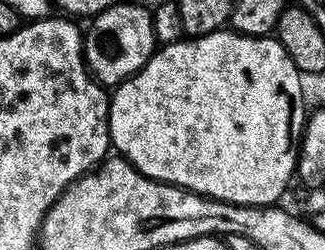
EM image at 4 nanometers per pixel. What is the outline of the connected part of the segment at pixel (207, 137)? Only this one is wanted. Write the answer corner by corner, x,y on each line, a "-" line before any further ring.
224,28
208,34
200,34
197,38
182,37
178,42
160,45
151,59
143,65
131,78
126,78
119,86
114,87
109,98
107,111
107,129
111,131
111,146
128,162
132,162
138,170
154,182
167,182
171,186
180,186
183,190
191,190
195,194
203,194
207,198
225,200
233,204
246,206
269,206
280,201
279,197
287,190
291,178
297,174
297,155
300,138
305,125
305,109
303,110
303,82
299,69
289,60
289,52
279,43
278,37
249,36

